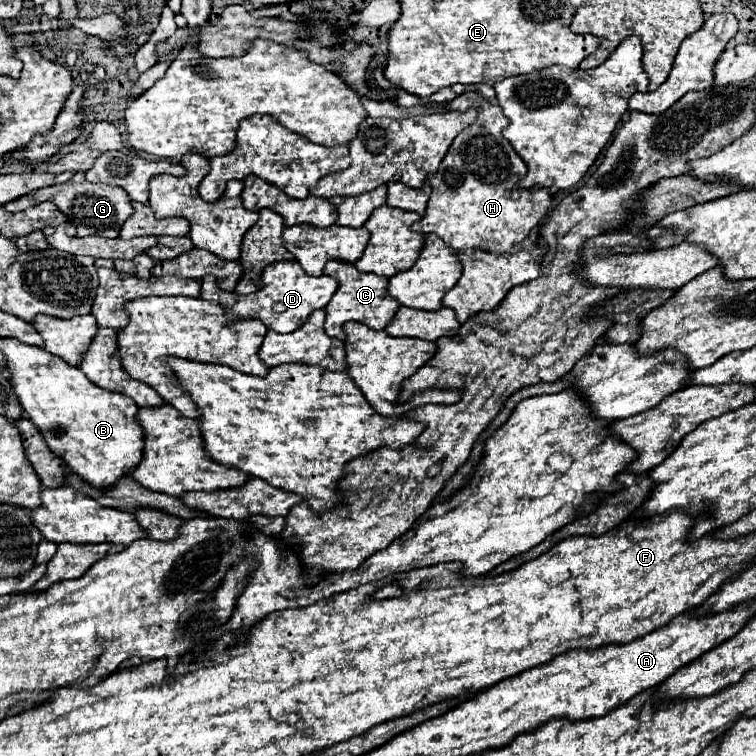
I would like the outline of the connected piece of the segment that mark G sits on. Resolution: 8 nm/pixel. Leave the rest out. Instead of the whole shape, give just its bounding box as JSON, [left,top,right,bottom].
[4,173,134,239]

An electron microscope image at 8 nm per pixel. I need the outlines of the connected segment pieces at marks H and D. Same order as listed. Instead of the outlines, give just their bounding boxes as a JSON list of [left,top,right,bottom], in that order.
[[414,99,552,251],[202,261,338,333]]

